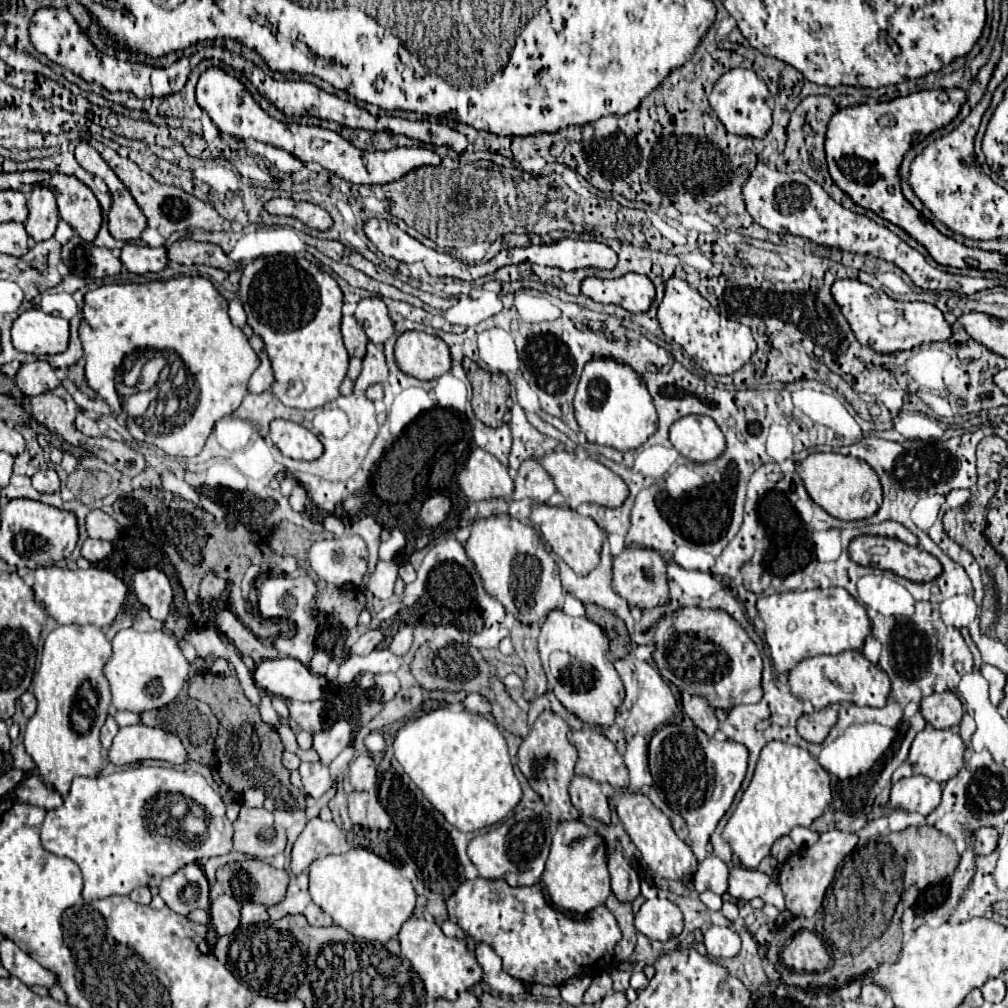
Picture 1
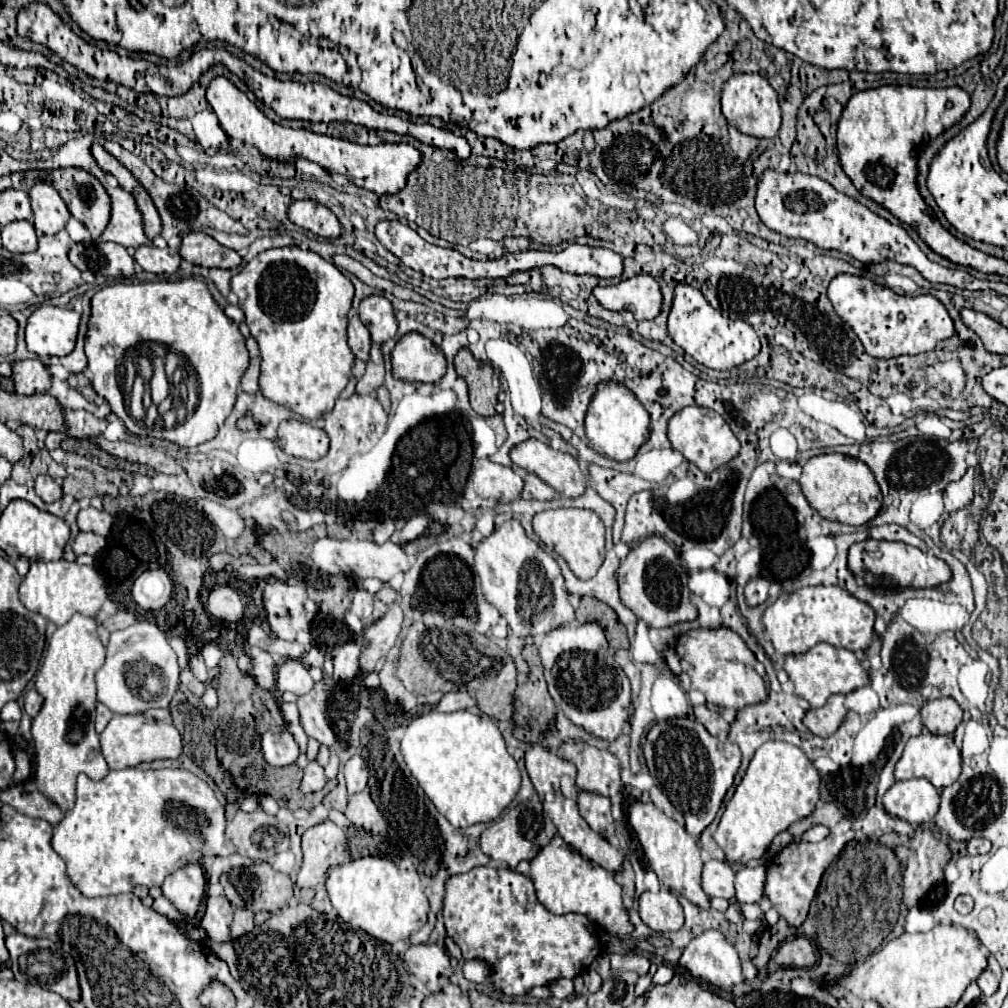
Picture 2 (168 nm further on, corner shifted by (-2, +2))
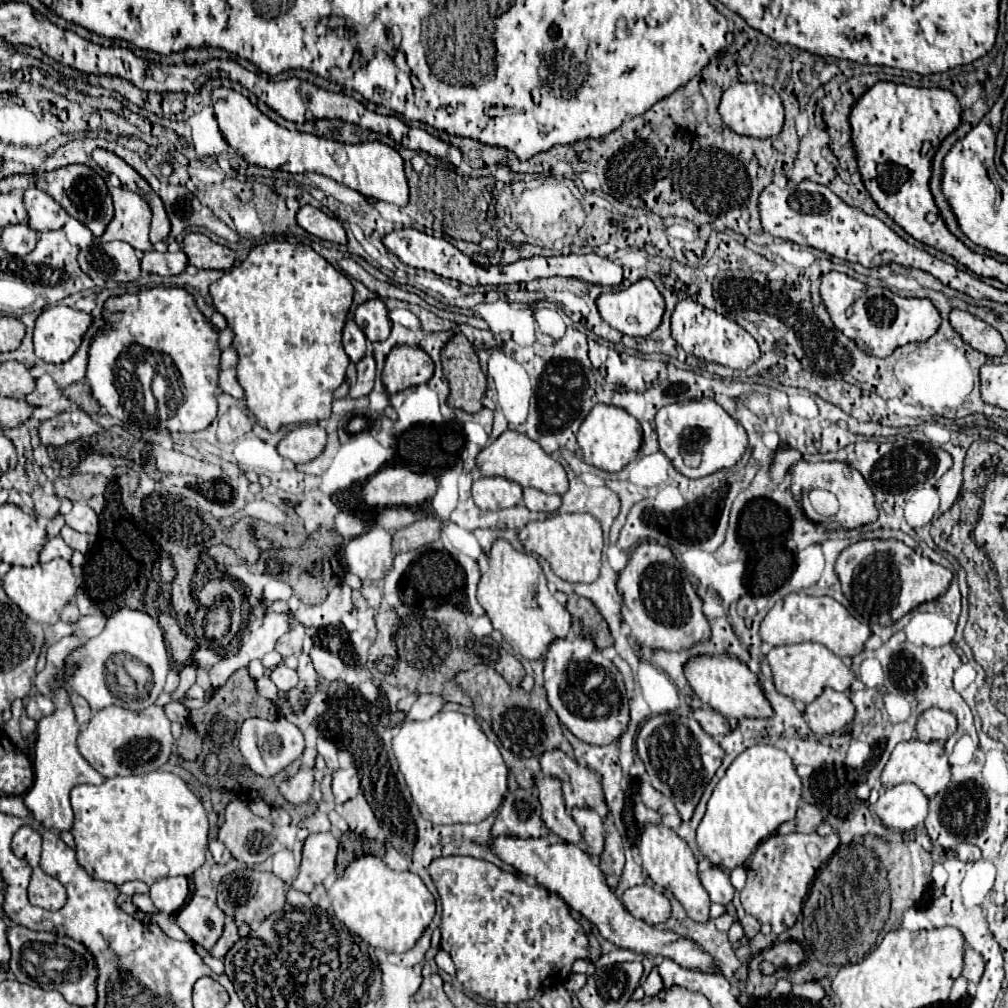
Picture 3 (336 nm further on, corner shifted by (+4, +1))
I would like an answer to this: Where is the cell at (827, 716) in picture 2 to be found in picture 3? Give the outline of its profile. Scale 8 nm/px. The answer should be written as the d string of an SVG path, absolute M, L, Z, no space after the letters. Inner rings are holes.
M825 688L805 708L805 720L815 734L833 734L847 726L855 716L855 706L847 694L833 688Z

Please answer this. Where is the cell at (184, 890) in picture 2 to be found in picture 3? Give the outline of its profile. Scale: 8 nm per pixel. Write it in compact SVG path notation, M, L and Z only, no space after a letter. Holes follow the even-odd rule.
M185 876L177 878L161 878L151 886L151 900L157 910L175 914L187 900L189 894L189 884Z

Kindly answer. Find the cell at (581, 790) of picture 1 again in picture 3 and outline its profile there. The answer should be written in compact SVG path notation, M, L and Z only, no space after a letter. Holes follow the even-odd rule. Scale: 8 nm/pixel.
M573 808L573 820L581 830L583 846L589 856L599 856L605 840L605 822L603 818L589 808Z

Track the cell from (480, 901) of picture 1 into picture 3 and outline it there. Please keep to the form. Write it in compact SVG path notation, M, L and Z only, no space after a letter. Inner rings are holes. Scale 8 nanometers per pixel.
M471 856L435 858L429 866L429 874L443 904L441 950L451 954L457 968L457 980L463 984L465 992L479 994L481 998L499 1004L533 1000L541 990L565 984L571 976L573 962L589 956L589 942L583 926L571 916L569 906L547 888L529 884L517 874L503 872L495 864Z

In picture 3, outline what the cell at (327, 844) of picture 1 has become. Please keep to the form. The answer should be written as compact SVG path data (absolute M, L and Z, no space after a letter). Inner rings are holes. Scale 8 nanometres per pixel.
M333 832L311 834L303 846L303 862L299 876L293 882L295 890L309 894L335 870L337 838Z

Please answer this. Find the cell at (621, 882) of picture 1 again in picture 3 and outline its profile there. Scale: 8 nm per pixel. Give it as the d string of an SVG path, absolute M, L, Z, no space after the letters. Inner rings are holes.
M539 776L535 780L539 788L539 802L541 802L541 818L543 822L565 842L579 844L581 846L581 832L577 830L577 824L565 810L563 794L561 794L561 782L557 778Z

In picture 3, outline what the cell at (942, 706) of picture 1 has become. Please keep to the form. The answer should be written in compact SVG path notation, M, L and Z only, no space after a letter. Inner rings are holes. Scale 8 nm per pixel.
M929 708L917 720L917 734L921 742L945 742L957 730L957 718L945 710Z

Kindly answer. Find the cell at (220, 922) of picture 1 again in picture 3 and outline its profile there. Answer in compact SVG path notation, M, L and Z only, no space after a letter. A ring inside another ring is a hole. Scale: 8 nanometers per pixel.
M193 896L177 914L177 926L187 934L187 938L205 950L211 950L223 934L223 910L209 898Z

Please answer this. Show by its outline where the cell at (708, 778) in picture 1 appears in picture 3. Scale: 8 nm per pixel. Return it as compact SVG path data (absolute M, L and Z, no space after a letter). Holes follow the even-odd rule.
M675 712L659 714L645 720L645 724L641 726L637 734L635 746L637 746L639 758L643 760L647 768L647 774L651 776L653 788L669 796L675 802L679 816L683 820L689 820L701 798L703 788L713 778L715 770L721 766L721 760L725 756L721 746L709 734L703 732L703 728L699 726L695 718L691 716L683 718ZM699 746L701 746L701 756L699 756Z

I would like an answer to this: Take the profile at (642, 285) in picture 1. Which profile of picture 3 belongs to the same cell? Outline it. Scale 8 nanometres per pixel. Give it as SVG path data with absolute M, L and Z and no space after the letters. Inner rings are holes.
M641 278L641 280L637 280L635 284L631 284L629 288L621 290L621 292L601 294L601 298L597 298L597 308L599 308L601 318L609 326L619 330L621 334L645 338L647 334L651 334L661 324L661 318L663 318L663 312L665 312L665 300L663 300L661 292L657 290L657 286L651 280Z

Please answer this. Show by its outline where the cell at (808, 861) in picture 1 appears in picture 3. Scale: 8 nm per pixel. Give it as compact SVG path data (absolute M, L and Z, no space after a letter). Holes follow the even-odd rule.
M771 834L753 852L751 864L747 866L747 884L741 890L741 906L747 914L755 916L759 922L771 924L775 934L789 930L797 916L801 914L803 898L809 892L809 884L815 878L819 866L831 858L837 850L837 834L819 836L813 834Z

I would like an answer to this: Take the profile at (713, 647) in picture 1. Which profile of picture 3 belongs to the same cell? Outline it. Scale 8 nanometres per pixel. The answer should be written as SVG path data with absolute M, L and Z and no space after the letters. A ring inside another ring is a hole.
M721 654L721 658L695 658L685 666L687 682L699 700L727 718L771 718L773 708L765 698L758 677L737 658Z

